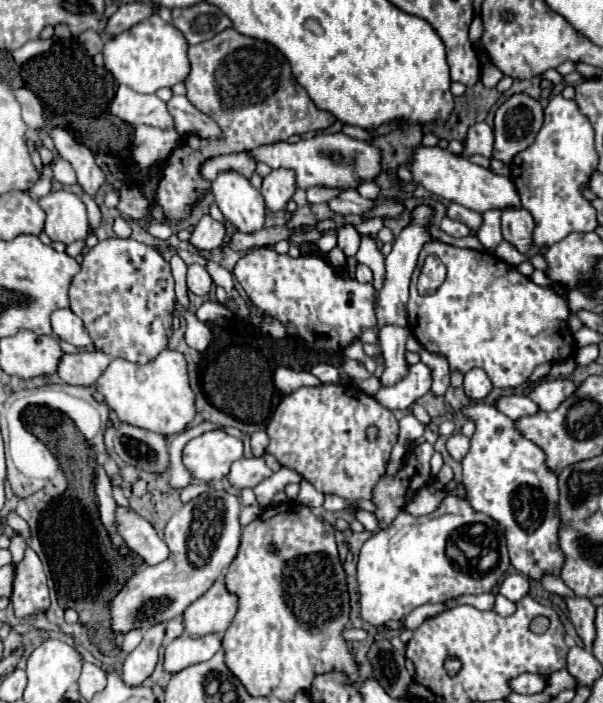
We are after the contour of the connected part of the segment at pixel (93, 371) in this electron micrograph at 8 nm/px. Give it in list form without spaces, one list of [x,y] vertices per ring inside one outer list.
[[[104,352],[62,354],[58,362],[58,376],[66,384],[92,386],[94,380],[98,380],[98,376],[104,372],[106,364],[110,364],[110,356]]]

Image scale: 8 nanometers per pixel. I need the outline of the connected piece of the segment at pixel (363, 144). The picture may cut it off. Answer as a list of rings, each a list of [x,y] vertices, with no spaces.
[[[344,132],[336,134],[316,134],[308,140],[300,140],[296,144],[278,142],[268,144],[266,148],[252,150],[252,156],[258,162],[266,162],[270,168],[288,168],[294,170],[296,178],[300,180],[302,190],[312,186],[320,188],[356,188],[360,182],[372,182],[382,170],[382,152],[366,140],[356,140],[346,136]]]

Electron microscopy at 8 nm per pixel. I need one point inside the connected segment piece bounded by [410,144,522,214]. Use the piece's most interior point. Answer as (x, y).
(452, 177)

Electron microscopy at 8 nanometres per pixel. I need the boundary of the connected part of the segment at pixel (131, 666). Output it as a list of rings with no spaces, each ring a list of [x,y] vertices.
[[[154,626],[142,634],[142,642],[126,656],[122,680],[130,686],[140,686],[158,664],[158,650],[164,644],[164,626]]]

